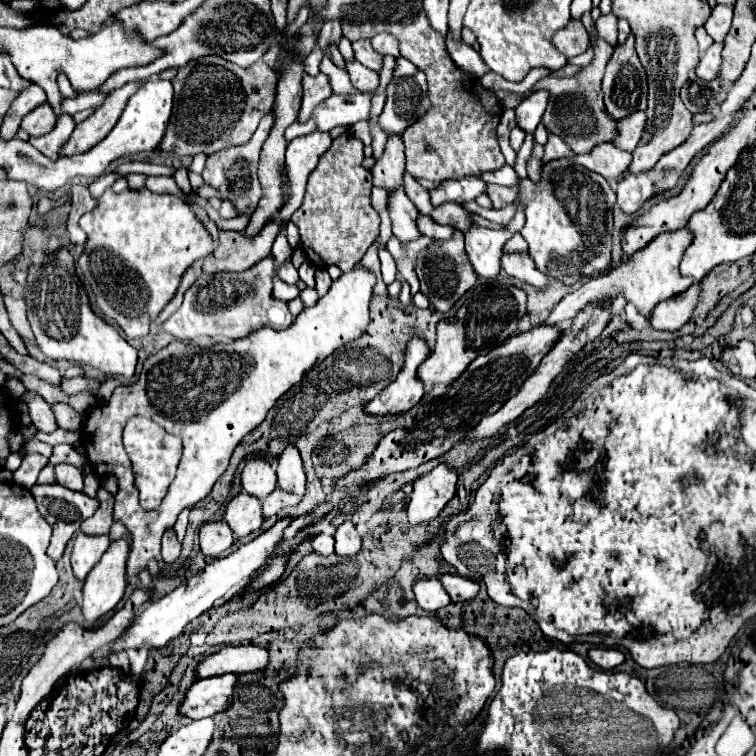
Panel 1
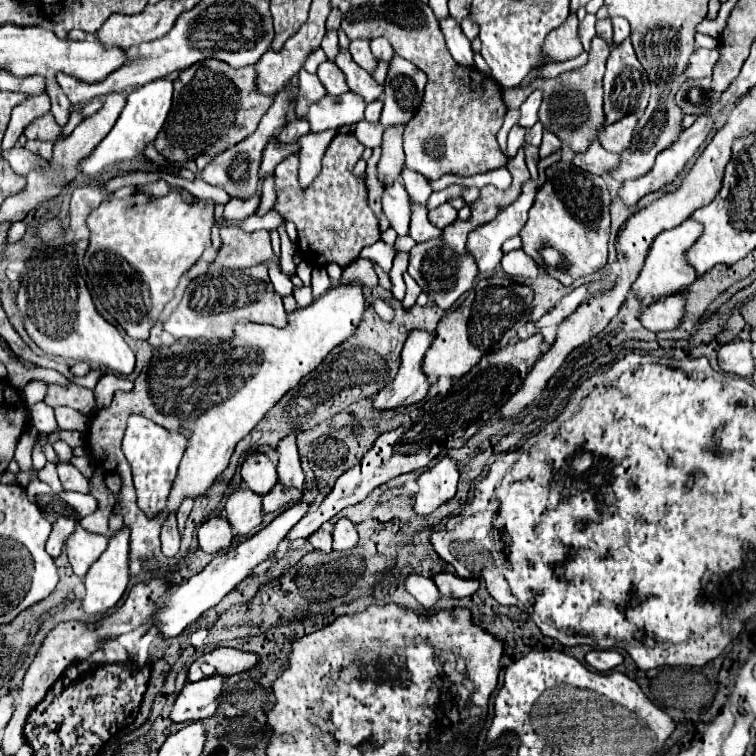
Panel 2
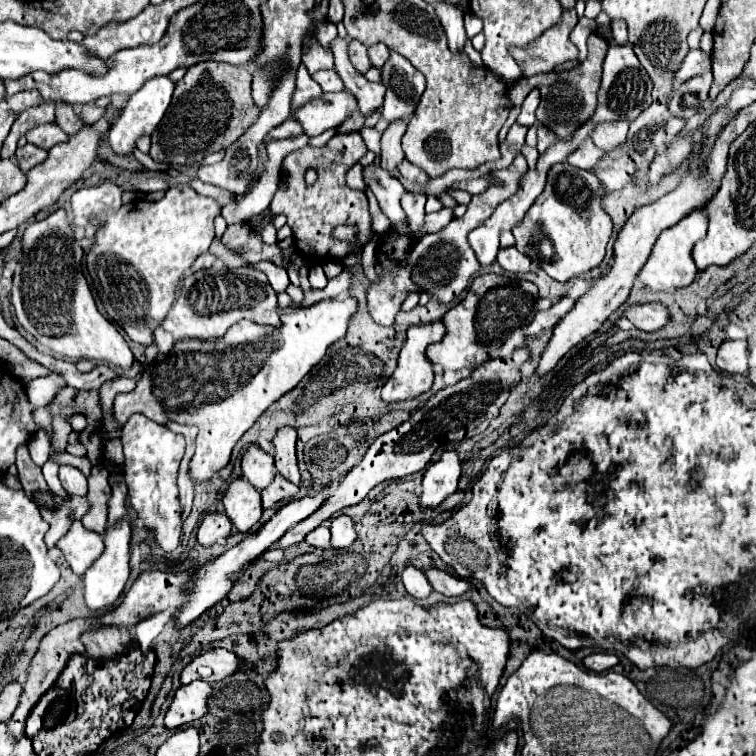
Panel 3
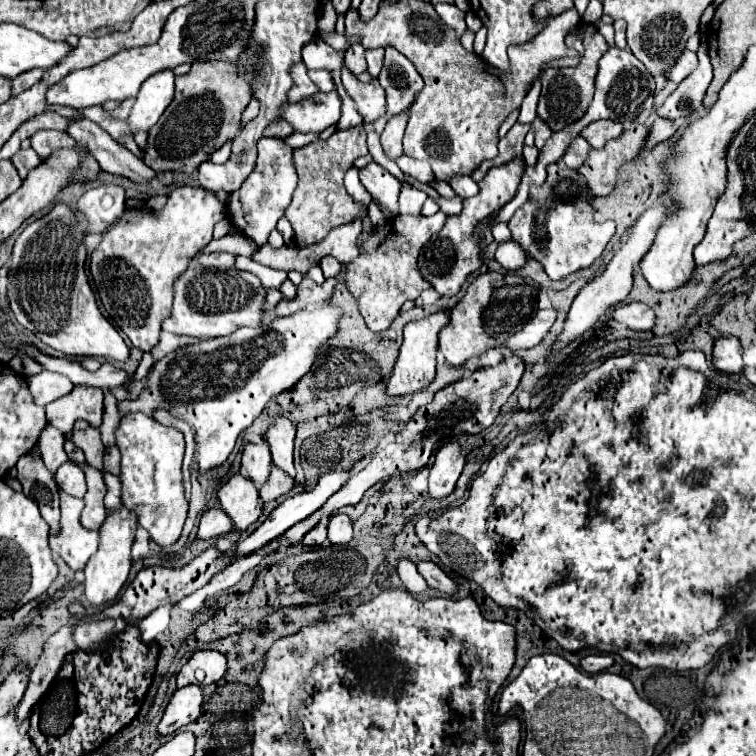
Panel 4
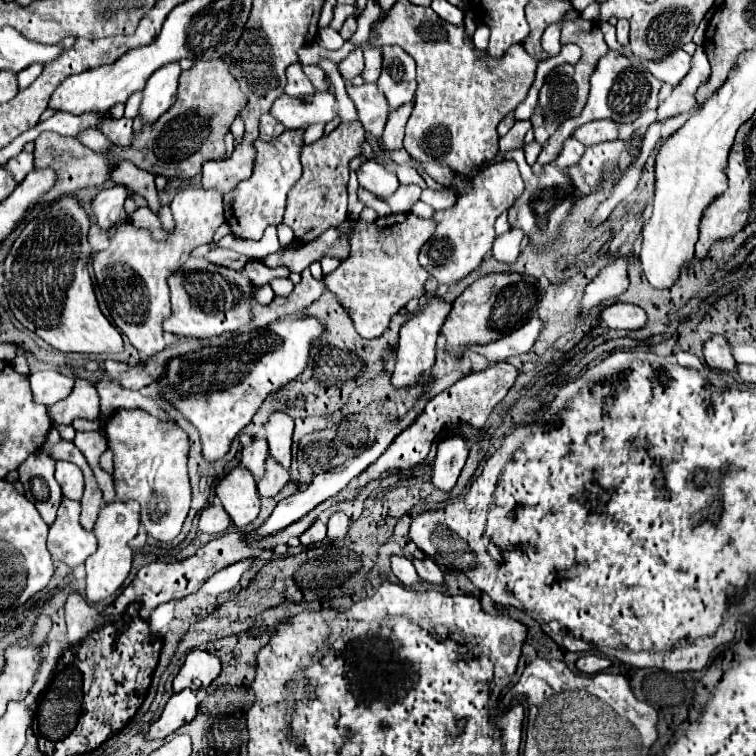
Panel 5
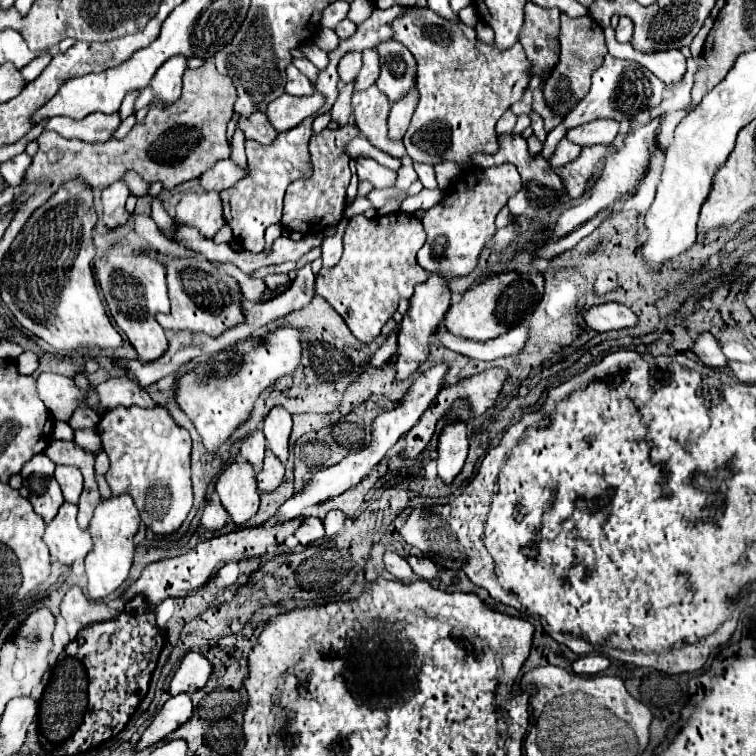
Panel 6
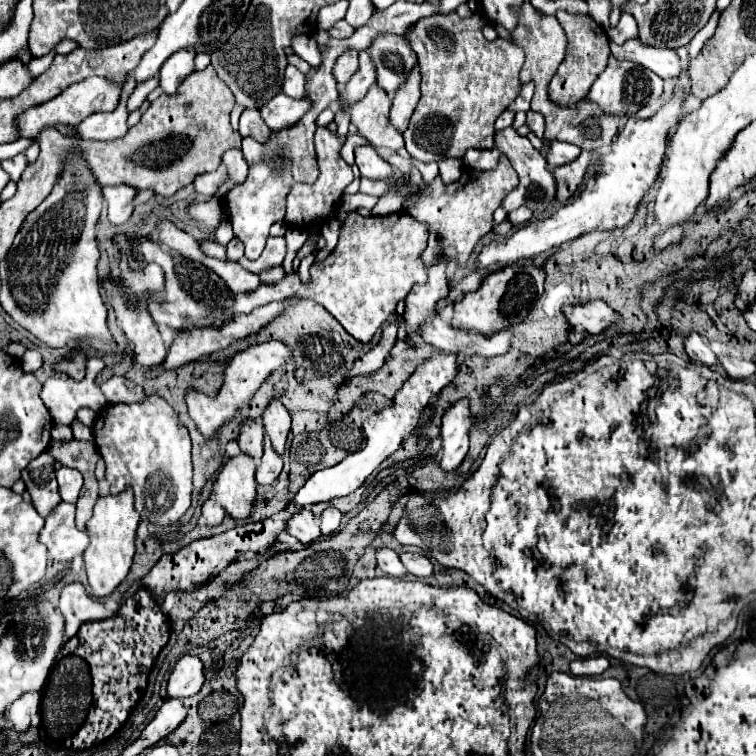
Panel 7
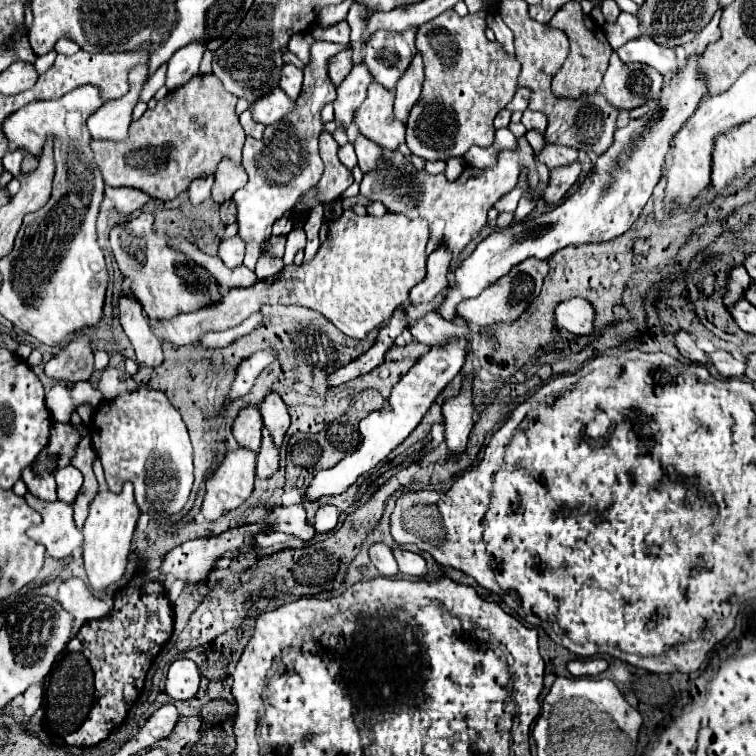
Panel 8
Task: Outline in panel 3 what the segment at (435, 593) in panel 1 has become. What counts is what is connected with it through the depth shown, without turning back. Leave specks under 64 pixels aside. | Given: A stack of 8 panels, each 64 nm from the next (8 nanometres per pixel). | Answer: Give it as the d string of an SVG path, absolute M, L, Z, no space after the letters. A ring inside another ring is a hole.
M408 564L404 570L402 570L402 582L406 586L406 592L412 596L412 598L428 598L430 592L432 592L432 586L428 584L426 576L422 570L418 570L416 566Z

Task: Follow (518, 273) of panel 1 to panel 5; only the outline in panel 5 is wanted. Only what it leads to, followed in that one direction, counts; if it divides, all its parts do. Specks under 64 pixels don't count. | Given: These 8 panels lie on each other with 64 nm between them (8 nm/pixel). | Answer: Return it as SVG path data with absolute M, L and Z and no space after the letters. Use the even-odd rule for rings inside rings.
M510 232L508 234L502 234L502 236L496 236L494 238L494 244L492 244L492 256L504 264L510 264L518 258L518 252L520 252L520 240L518 236L512 236Z

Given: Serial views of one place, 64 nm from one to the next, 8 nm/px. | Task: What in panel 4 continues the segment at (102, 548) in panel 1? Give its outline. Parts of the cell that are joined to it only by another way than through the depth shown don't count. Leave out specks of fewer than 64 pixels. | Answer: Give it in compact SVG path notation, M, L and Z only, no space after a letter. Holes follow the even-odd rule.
M48 424L48 426L44 428L44 432L42 432L42 436L40 436L38 450L40 450L42 460L46 462L48 470L52 470L52 472L54 472L62 462L68 460L62 444L64 444L64 434L62 434L58 428L54 428L52 424ZM60 492L60 532L50 536L50 548L56 550L72 570L82 570L90 560L90 556L98 550L98 532L82 528L80 512L82 512L82 500L72 498L66 492Z

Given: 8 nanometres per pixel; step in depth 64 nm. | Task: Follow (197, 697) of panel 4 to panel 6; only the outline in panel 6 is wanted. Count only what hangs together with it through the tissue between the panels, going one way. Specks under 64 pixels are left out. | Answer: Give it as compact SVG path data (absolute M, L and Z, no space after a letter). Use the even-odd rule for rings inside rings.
M178 694L174 698L168 698L162 710L156 714L152 724L142 732L142 738L134 746L134 750L144 750L148 746L154 746L156 742L164 740L170 732L174 732L178 726L188 722L192 716L192 702L188 694Z

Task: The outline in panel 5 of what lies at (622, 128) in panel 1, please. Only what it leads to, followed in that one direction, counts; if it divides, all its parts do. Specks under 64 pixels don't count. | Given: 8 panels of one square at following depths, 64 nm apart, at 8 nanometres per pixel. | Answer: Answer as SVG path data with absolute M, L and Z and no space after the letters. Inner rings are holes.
M596 120L596 122L588 122L580 128L576 128L572 132L572 138L576 138L578 142L582 142L584 146L590 144L600 144L600 142L608 142L618 138L618 124L614 120Z

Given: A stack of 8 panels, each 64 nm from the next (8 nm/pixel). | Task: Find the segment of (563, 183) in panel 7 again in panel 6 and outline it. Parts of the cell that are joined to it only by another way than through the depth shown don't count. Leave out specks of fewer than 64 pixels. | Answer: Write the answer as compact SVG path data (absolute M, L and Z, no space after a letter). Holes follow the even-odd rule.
M612 146L584 148L582 154L574 162L570 162L570 164L556 170L558 176L564 182L568 198L578 198L578 196L582 196L586 192L586 188L592 182L592 174L600 168L600 164L604 162L604 156L608 154L610 148Z

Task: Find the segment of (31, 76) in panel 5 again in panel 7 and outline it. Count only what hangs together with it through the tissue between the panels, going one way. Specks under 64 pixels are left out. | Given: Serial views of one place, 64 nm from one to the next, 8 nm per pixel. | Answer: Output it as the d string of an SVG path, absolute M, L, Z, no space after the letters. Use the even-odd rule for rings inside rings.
M51 51L44 56L34 58L34 60L28 64L28 71L30 74L32 74L34 78L37 78L45 71L45 69L49 68L49 65L52 64L55 55L56 52Z

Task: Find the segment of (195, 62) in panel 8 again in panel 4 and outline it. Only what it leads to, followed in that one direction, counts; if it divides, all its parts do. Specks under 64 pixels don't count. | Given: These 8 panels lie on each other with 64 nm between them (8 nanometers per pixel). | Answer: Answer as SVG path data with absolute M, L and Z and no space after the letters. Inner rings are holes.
M174 70L156 72L154 76L150 76L142 84L136 96L136 104L130 112L130 118L126 120L130 124L130 130L132 132L150 130L158 122L166 106L172 102L172 98L174 98Z

